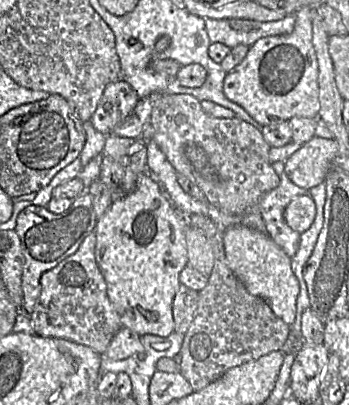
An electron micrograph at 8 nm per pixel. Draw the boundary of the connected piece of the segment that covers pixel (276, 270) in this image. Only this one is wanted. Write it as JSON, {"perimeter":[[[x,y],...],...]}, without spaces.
{"perimeter":[[[235,225],[224,231],[224,250],[230,269],[244,284],[247,291],[264,300],[273,313],[286,324],[292,325],[296,318],[297,298],[300,291],[299,281],[291,267],[291,257],[268,235],[242,225]]]}

